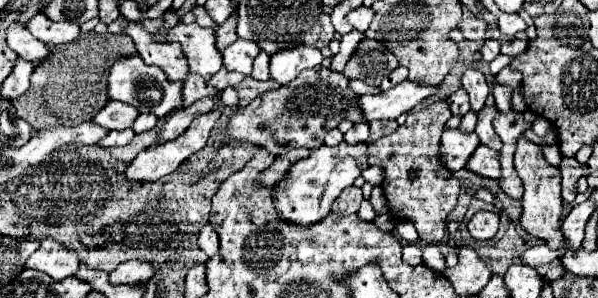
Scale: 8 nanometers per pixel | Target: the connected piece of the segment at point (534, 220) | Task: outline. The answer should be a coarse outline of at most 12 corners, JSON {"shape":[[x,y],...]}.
{"shape":[[520,137],[514,157],[524,183],[520,225],[560,247],[560,171]]}

